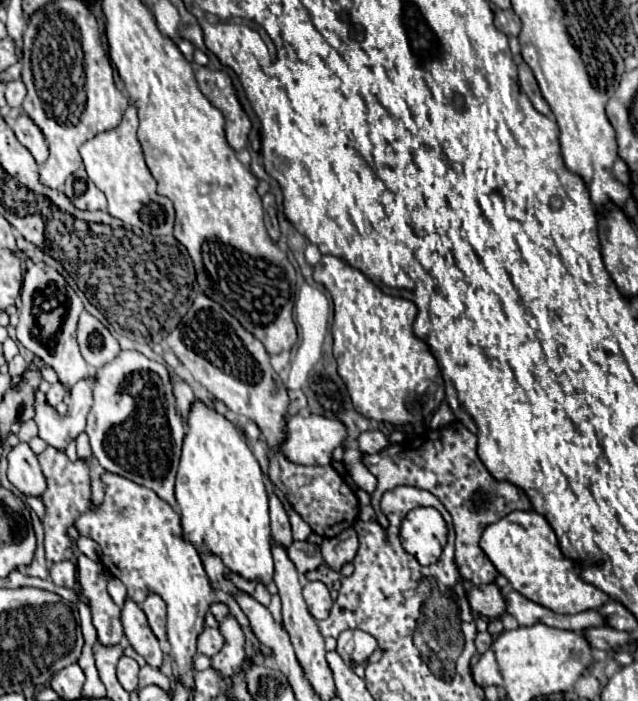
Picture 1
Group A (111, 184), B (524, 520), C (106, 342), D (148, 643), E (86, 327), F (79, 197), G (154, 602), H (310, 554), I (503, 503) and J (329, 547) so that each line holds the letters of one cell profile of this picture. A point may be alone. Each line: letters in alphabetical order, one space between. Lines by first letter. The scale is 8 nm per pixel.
A
B
C E
D
F
G
H
I
J

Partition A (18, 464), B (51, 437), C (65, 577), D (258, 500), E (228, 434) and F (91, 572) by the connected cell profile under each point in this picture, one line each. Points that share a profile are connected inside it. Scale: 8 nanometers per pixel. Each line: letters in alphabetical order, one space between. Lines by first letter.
A
B
C
D E
F

